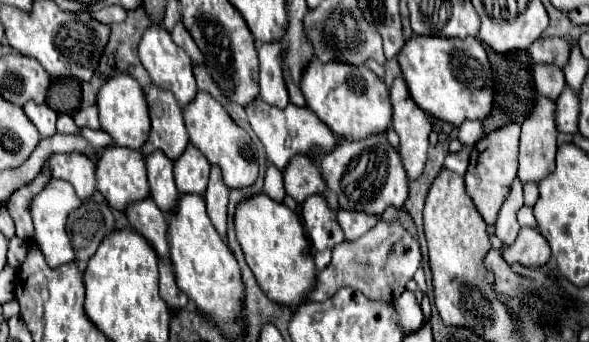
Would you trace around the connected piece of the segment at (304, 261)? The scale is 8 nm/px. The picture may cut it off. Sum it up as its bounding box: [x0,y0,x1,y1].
[235,194,317,304]

